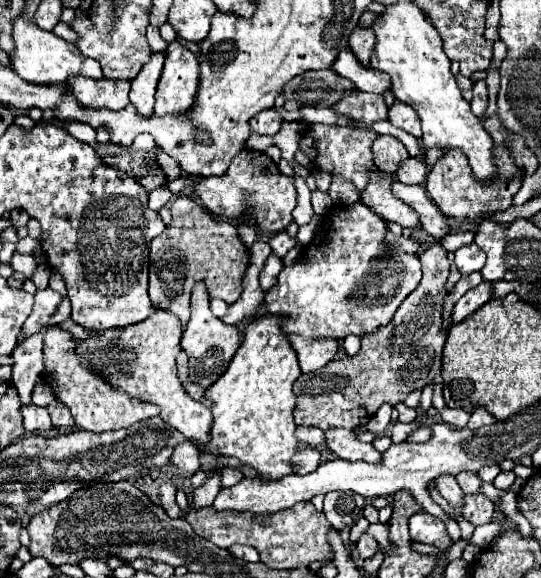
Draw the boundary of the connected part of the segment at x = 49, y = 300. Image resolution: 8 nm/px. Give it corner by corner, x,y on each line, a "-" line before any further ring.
51,288
47,290
39,290
35,294
35,306
33,306
33,312
29,314
29,318
25,320
23,328
21,328
21,334
23,336
33,336
37,334
51,318
53,314
57,312
57,306
61,302
61,296
57,292
53,292

